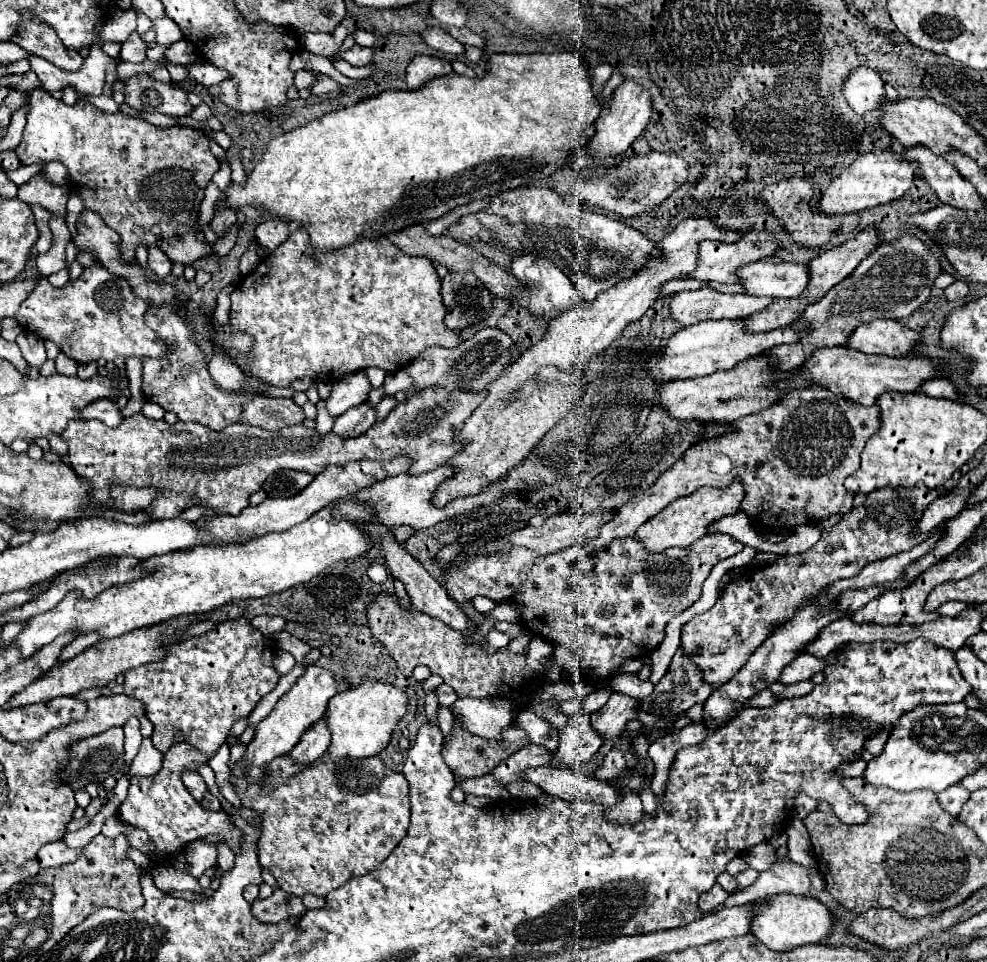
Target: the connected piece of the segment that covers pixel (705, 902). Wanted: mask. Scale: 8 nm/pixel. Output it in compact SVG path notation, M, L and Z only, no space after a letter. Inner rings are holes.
M715 883L709 891L701 893L701 897L699 897L699 909L701 909L703 913L711 913L711 911L715 911L719 905L723 905L727 897L729 897L729 895L723 891L723 887Z

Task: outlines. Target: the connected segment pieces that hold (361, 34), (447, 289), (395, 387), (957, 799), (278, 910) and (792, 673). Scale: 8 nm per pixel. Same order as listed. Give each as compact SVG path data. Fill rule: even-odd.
M355 31L355 43L359 45L359 47L375 47L377 43L379 43L379 37L377 35L373 35L373 33L369 33L369 31Z
M447 273L441 283L441 297L447 307L443 323L451 331L463 331L493 313L493 295L473 273Z
M399 369L397 373L391 373L385 377L385 395L395 395L397 391L409 391L413 387L409 375L405 369Z
M951 785L951 789L945 789L943 793L939 793L937 799L939 799L939 805L943 805L943 809L947 813L951 813L953 817L957 817L959 811L961 811L961 807L963 807L963 803L967 801L967 795L969 795L969 791L965 791L963 787Z
M275 889L269 899L257 899L253 903L253 915L263 923L281 923L287 919L303 917L307 907L299 897L283 889Z
M839 645L839 649L833 649L827 657L811 657L811 653L803 653L799 655L795 661L791 661L791 665L787 665L779 677L781 683L785 685L791 685L791 683L797 683L797 681L803 681L803 679L811 679L815 673L821 673L827 665L835 665L835 657L839 653L843 653L847 645Z

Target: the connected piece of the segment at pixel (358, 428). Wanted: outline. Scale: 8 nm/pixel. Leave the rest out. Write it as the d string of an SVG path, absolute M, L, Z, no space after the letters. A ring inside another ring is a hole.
M361 403L335 419L333 433L339 437L357 437L375 423L375 409Z

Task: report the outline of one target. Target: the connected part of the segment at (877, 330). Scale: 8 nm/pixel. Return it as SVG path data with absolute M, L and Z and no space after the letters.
M873 321L867 325L859 325L851 337L847 337L849 349L857 349L863 353L903 357L909 353L913 343L919 341L919 333L911 331L897 321Z

